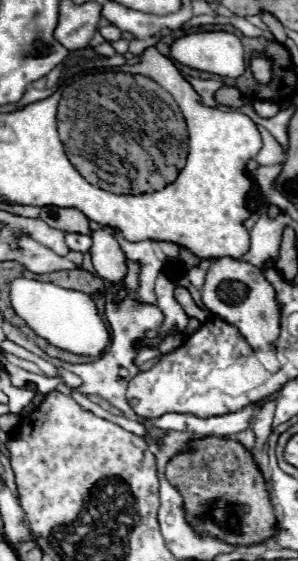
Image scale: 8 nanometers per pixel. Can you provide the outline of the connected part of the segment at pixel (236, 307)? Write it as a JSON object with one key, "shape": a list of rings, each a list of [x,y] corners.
{"shape":[[[216,259],[212,261],[200,293],[204,307],[218,319],[236,325],[262,361],[276,357],[272,347],[276,347],[276,339],[280,335],[280,305],[276,303],[276,291],[266,281],[262,269],[240,259]]]}

